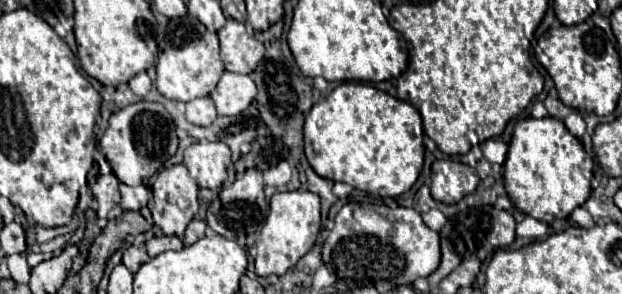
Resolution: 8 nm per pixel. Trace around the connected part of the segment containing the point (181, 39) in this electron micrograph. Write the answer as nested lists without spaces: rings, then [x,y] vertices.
[[[192,16],[174,18],[168,22],[164,48],[158,52],[156,64],[156,88],[168,100],[190,102],[194,98],[208,96],[220,76],[224,72],[224,64],[220,60],[219,39],[216,32],[210,32]]]

